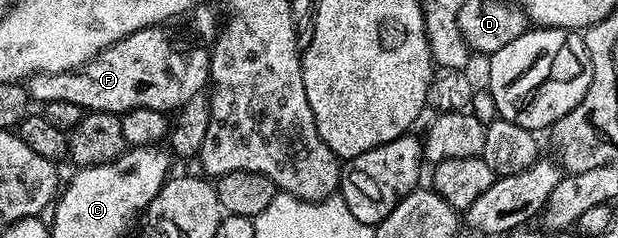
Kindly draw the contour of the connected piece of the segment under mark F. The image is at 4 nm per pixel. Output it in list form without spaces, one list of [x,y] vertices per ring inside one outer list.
[[[161,26],[139,30],[107,46],[72,72],[41,72],[37,76],[30,76],[27,91],[34,101],[41,100],[42,105],[75,102],[75,106],[91,112],[120,114],[146,108],[169,114],[180,110],[193,96],[202,95],[206,91],[209,84],[210,49],[188,44],[164,30]]]

